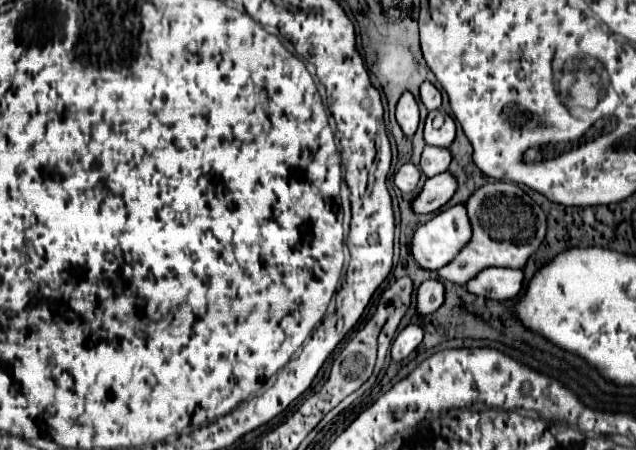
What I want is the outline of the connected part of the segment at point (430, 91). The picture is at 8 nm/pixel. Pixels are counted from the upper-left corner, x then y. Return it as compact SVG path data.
M425 81L425 83L421 85L421 101L425 103L425 107L427 107L429 111L441 107L441 93L439 93L439 89L437 89L431 81Z

